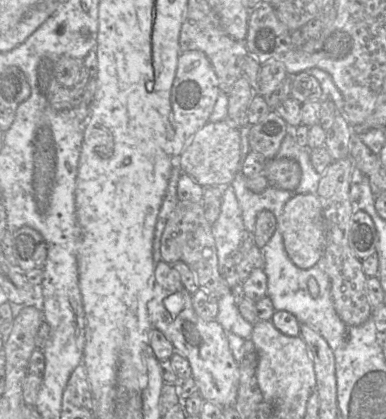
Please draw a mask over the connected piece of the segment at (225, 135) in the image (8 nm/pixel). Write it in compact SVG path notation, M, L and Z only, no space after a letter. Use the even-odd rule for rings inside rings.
M230 119L207 122L197 131L176 161L180 170L191 176L202 187L229 186L239 171L240 128Z

